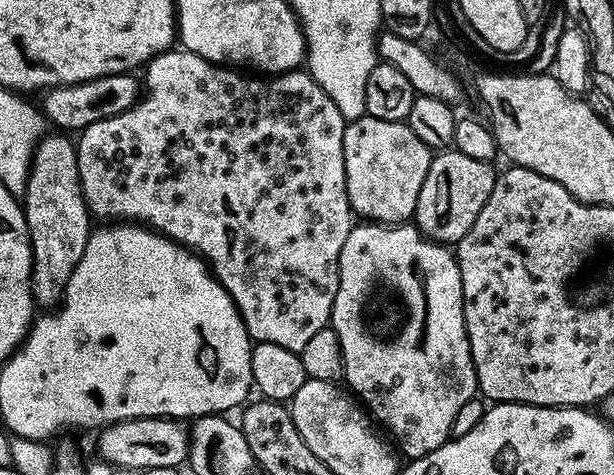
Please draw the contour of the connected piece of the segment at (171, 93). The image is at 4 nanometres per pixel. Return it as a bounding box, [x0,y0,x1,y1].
[75,50,354,353]

